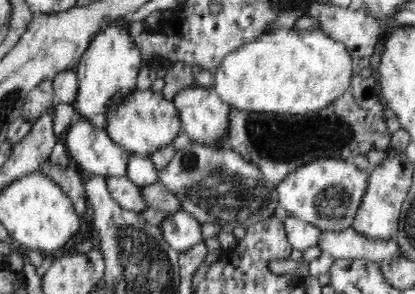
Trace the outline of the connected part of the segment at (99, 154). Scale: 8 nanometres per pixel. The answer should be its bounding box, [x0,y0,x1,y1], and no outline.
[65,118,132,178]

